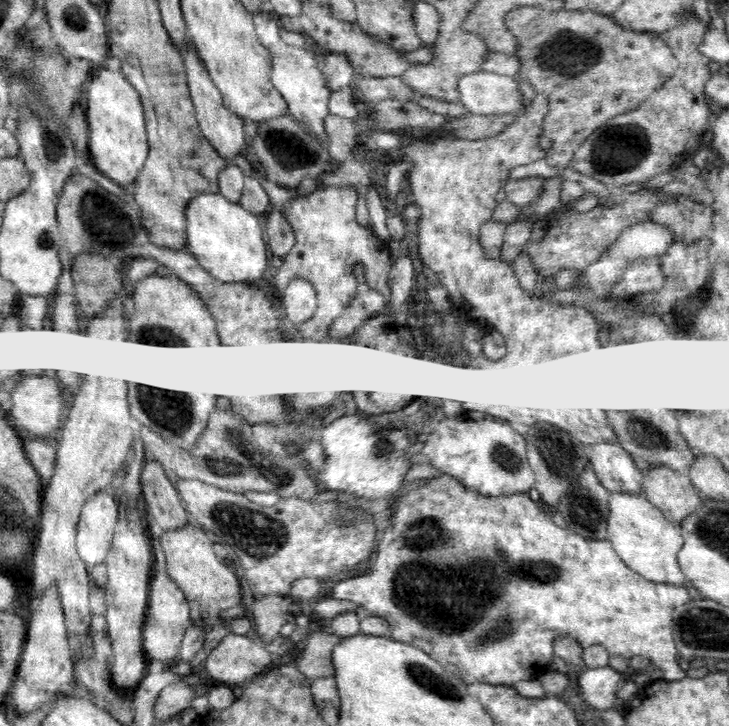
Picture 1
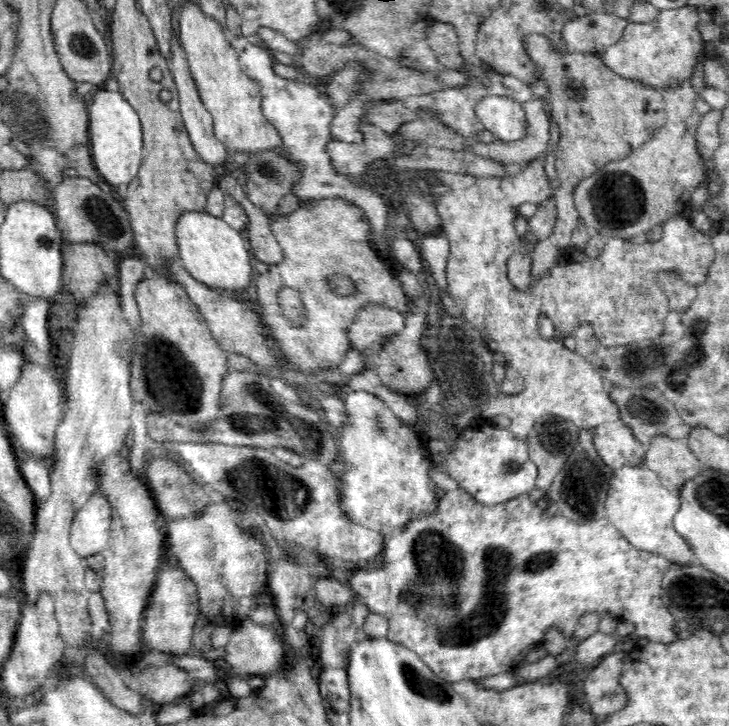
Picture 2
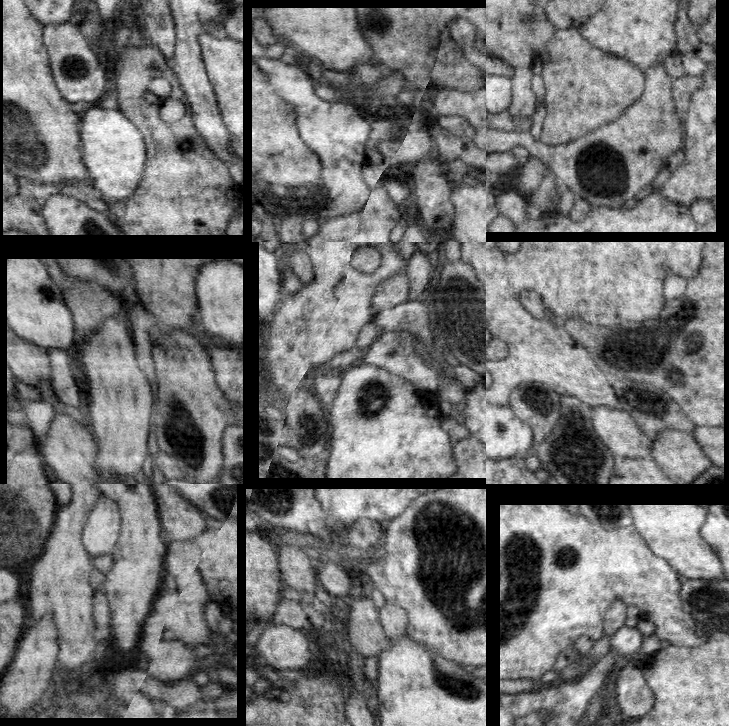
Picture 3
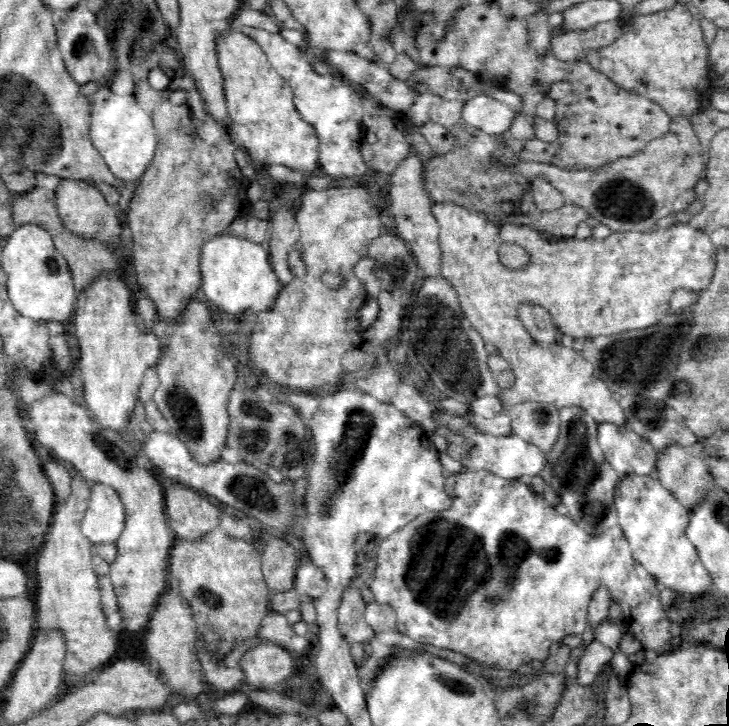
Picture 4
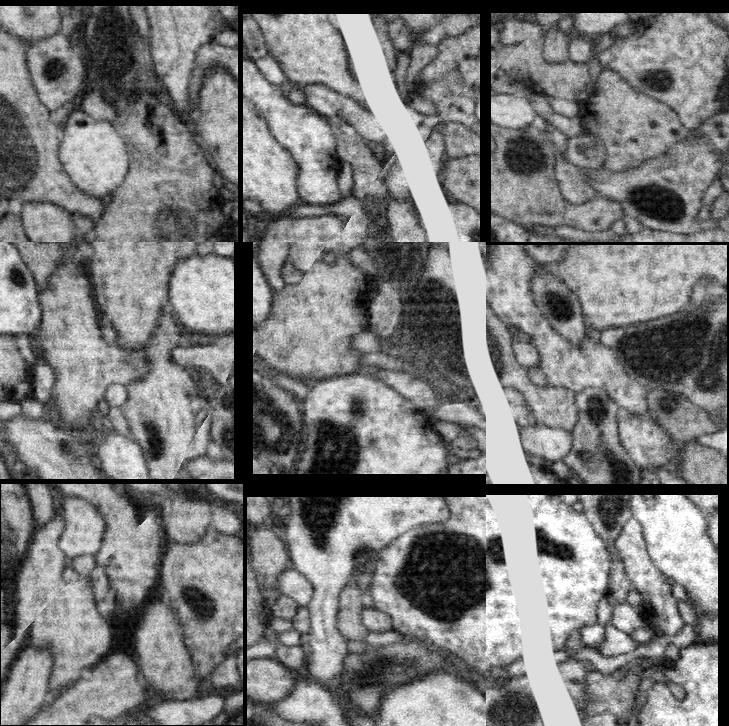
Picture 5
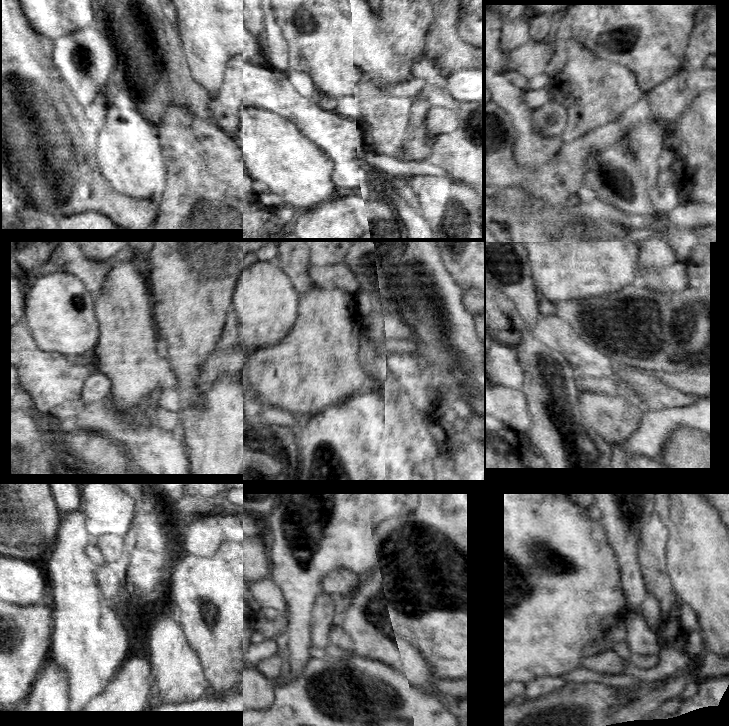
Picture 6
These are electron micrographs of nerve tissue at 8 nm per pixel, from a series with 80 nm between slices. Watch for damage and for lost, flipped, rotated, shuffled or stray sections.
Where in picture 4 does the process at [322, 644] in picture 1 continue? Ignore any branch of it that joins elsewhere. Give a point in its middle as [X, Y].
[351, 619]

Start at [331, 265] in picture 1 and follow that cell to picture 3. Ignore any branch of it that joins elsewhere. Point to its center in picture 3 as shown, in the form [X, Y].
[311, 340]

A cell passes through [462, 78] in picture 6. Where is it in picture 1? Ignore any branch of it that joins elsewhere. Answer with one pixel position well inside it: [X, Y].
[485, 94]

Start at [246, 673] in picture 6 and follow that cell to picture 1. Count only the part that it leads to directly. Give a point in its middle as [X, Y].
[235, 659]

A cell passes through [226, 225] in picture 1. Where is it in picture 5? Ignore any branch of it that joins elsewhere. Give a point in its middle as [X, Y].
[209, 294]

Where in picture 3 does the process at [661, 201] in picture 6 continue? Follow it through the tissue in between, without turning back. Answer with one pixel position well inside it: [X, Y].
[605, 168]

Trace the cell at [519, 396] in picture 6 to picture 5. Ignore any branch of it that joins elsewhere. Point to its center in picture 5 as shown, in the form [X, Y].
[548, 442]

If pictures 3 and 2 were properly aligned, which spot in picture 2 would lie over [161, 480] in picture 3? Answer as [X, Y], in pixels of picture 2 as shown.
[149, 443]

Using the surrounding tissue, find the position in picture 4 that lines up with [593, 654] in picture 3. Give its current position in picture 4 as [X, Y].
[575, 653]

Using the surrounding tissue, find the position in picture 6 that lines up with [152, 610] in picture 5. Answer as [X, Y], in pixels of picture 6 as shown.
[163, 610]

